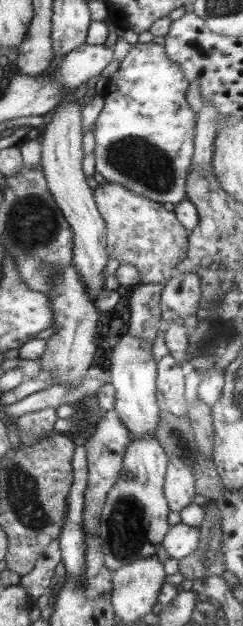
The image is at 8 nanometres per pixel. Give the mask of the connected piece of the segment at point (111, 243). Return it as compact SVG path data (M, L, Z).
M106 181L104 184L97 184L92 192L97 211L104 223L103 240L107 258L112 258L119 264L132 264L138 271L139 284L164 284L173 275L176 263L187 251L189 231L184 229L175 219L174 213L166 211L161 203L134 194L118 184Z

